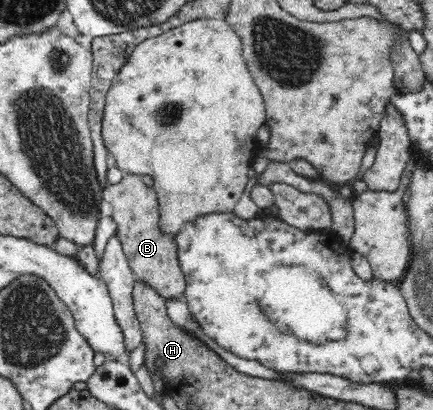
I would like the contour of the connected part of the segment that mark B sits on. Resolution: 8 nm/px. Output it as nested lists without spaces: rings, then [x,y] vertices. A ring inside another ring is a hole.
[[[128,174],[117,184],[111,184],[101,193],[103,201],[113,207],[113,220],[117,223],[118,237],[137,280],[155,288],[165,301],[181,298],[186,288],[185,276],[177,258],[174,234],[161,230],[159,198],[153,188],[147,187],[138,175]]]

